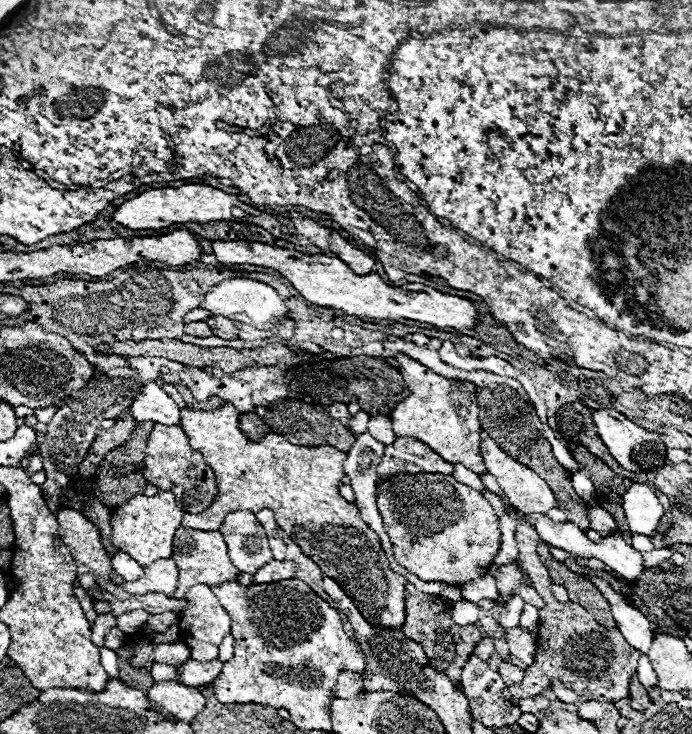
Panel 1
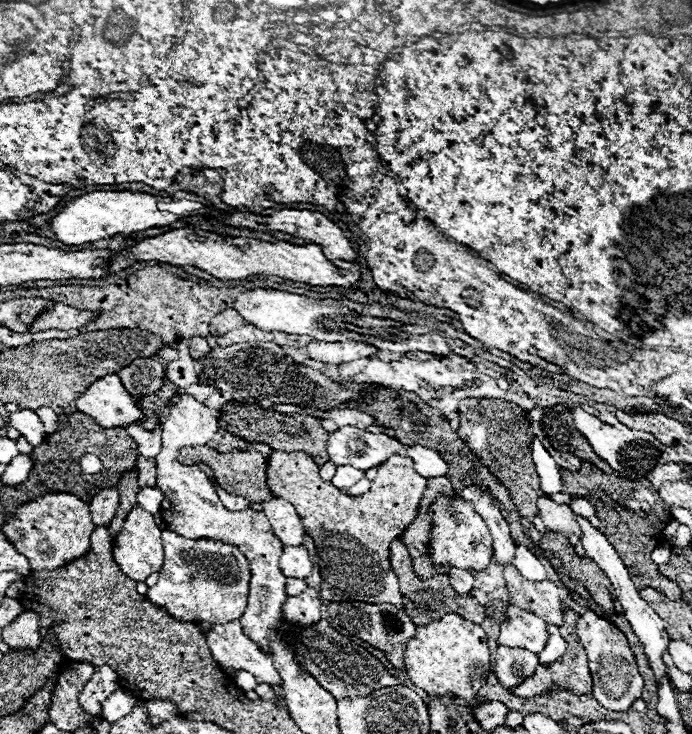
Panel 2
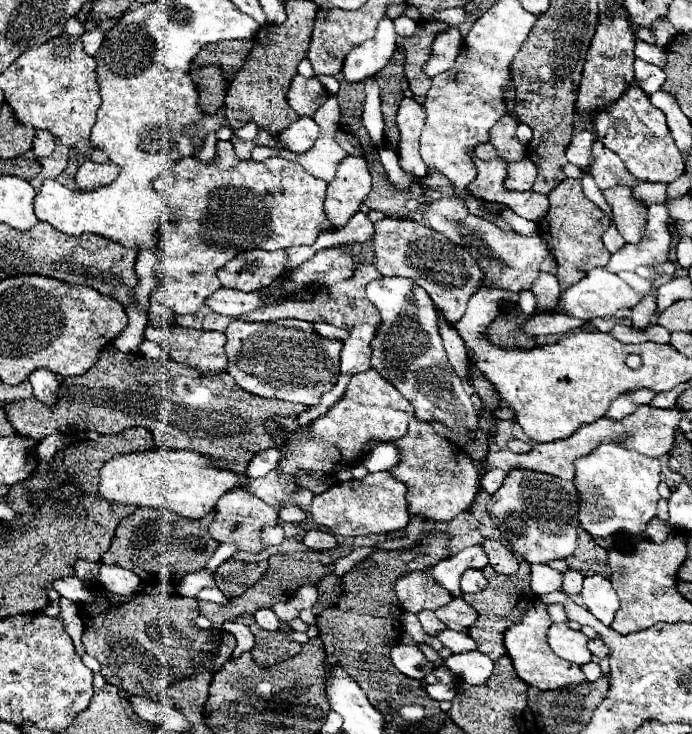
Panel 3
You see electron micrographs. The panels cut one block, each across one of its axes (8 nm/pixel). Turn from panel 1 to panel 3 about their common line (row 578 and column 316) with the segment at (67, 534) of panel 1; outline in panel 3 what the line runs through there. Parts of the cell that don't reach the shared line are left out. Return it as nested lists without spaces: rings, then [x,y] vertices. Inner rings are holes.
[[[296,74],[286,98],[296,114],[312,118],[314,112],[328,100],[328,92],[318,82],[318,78],[308,80],[308,78]]]

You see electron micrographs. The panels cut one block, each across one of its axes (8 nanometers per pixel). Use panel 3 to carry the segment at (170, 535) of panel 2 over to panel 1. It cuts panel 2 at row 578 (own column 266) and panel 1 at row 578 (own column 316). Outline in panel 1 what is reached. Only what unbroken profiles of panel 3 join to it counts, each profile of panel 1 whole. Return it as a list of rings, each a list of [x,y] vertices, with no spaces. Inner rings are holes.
[[[180,526],[174,534],[174,554],[172,554],[176,566],[178,566],[178,590],[174,598],[182,598],[186,590],[194,584],[206,584],[206,586],[216,586],[220,582],[236,582],[240,576],[240,570],[232,564],[228,556],[226,542],[218,530],[204,532],[196,528],[184,528]]]

